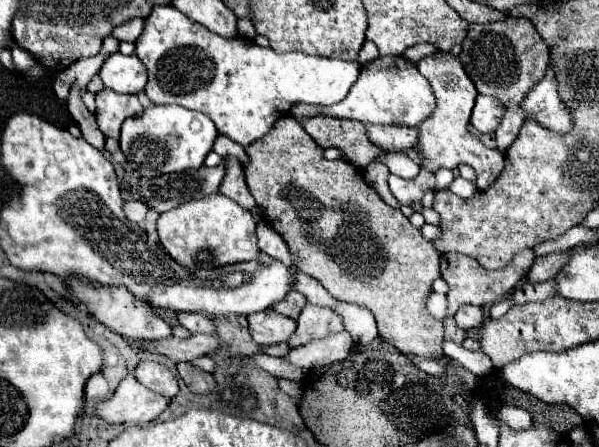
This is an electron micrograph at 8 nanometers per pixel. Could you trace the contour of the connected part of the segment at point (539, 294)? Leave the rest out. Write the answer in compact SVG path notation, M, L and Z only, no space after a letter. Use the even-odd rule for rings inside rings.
M547 280L547 282L541 282L541 284L523 284L521 288L515 290L517 294L517 300L515 304L525 304L525 302L541 302L545 298L549 298L551 294L555 294L555 280ZM529 294L529 298L527 298Z

